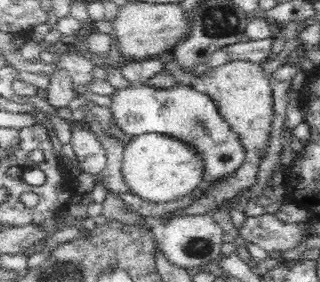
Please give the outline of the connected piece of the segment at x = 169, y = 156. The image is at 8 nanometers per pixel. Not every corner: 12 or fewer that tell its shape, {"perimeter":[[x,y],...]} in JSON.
{"perimeter":[[161,133],[132,137],[121,173],[155,203],[204,183],[201,154]]}

